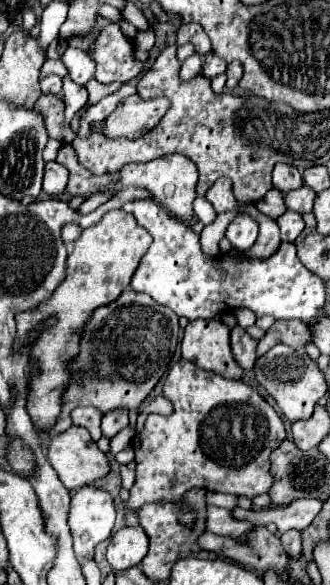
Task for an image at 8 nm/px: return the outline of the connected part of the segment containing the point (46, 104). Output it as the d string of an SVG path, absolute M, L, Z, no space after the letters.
M41 95L35 103L35 109L43 115L43 125L51 139L59 139L71 143L75 139L75 131L63 125L63 98L57 95Z

